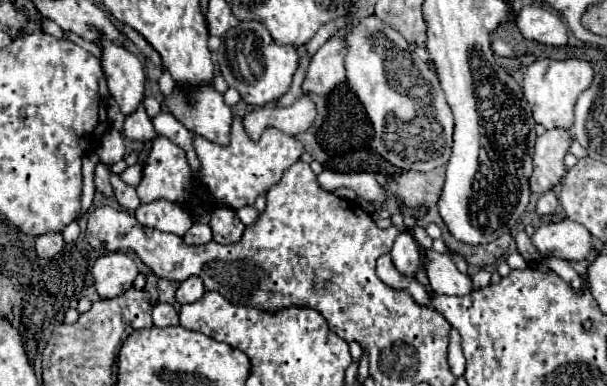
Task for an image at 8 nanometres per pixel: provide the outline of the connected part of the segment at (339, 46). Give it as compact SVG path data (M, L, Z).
M331 36L311 58L303 92L329 94L339 82L345 81L345 56L347 46L343 36Z

